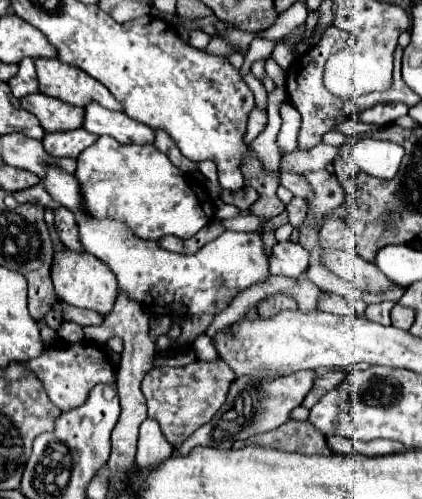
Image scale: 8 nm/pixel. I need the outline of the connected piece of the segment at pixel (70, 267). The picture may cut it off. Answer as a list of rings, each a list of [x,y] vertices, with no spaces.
[[[68,248],[58,250],[52,260],[52,282],[62,302],[80,308],[90,308],[100,314],[108,314],[118,296],[118,280],[114,280],[114,272],[110,272],[110,268],[102,264],[102,260],[88,252],[74,252]]]

